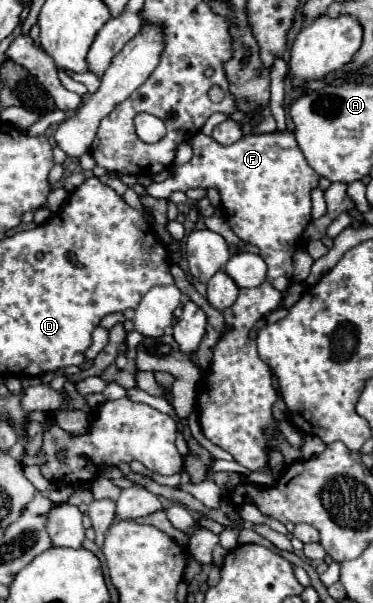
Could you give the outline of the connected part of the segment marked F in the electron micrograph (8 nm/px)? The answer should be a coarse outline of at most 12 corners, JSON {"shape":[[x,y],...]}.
{"shape":[[202,132],[154,198],[216,188],[284,292],[318,174],[292,132]]}

